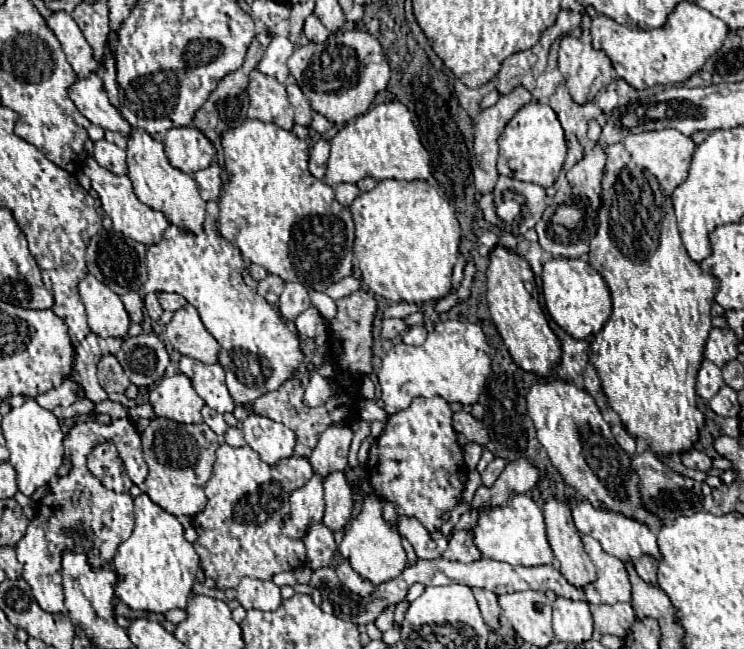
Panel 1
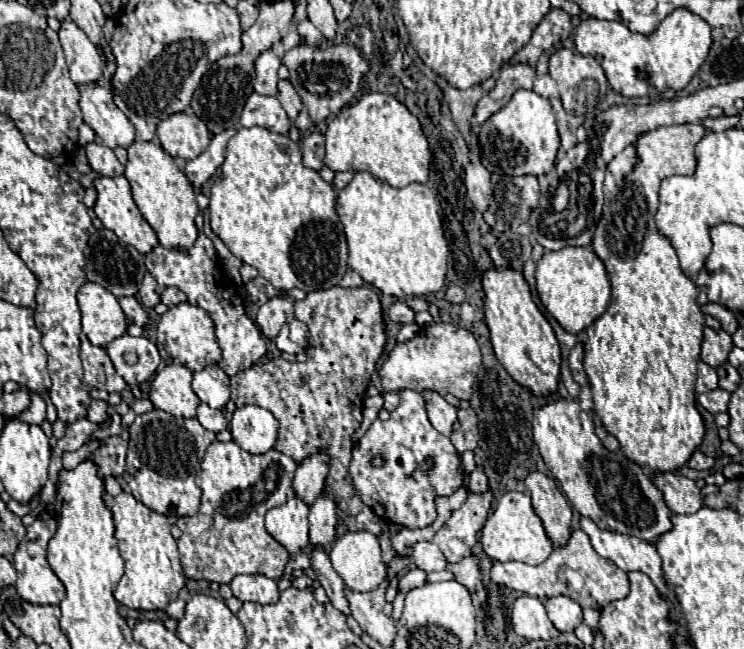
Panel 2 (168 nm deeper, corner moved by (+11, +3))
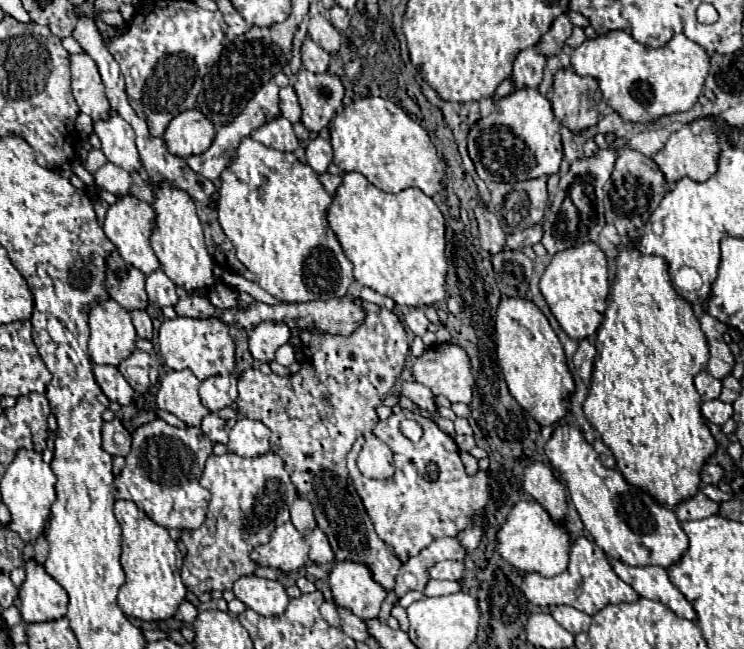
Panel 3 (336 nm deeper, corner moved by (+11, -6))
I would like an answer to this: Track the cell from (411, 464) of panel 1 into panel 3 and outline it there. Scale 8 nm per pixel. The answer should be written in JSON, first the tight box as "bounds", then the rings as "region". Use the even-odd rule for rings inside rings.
{"bounds":[348,408,488,562],"region":[[[402,408],[402,418],[418,420],[418,424],[424,428],[422,438],[416,444],[410,442],[398,430],[400,414],[392,414],[390,418],[380,420],[374,426],[374,436],[386,442],[390,450],[394,452],[394,468],[398,472],[394,472],[394,476],[388,480],[364,478],[356,466],[358,452],[364,444],[364,438],[360,436],[348,454],[348,474],[354,482],[358,496],[362,498],[362,504],[374,524],[376,534],[394,548],[396,556],[402,562],[406,562],[410,556],[416,556],[422,548],[426,548],[434,538],[456,536],[468,526],[470,516],[484,514],[484,506],[488,500],[488,478],[486,478],[486,472],[478,472],[476,476],[466,474],[460,462],[458,446],[448,434],[444,434],[434,424],[434,420],[424,418],[406,408]],[[428,462],[436,462],[440,468],[438,480],[434,482],[428,482],[426,478],[422,478],[424,466]]]}

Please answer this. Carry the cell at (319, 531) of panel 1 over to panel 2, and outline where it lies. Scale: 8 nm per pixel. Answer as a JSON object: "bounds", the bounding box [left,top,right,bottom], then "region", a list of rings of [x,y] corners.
{"bounds":[310,549,350,615],"region":[[[312,549],[310,553],[312,559],[312,569],[316,573],[316,579],[320,581],[320,585],[326,589],[326,595],[332,603],[332,607],[336,607],[338,611],[342,611],[344,615],[350,615],[350,607],[348,607],[348,599],[344,595],[344,581],[340,579],[340,575],[334,571],[328,555],[324,553],[324,549]]]}

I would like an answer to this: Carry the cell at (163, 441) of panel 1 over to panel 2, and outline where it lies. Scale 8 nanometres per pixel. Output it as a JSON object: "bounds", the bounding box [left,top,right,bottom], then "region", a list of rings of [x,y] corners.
{"bounds":[126,409,216,515],"region":[[[160,409],[138,415],[128,431],[126,471],[136,479],[142,503],[162,515],[196,515],[202,491],[194,479],[206,447],[216,439],[214,433],[204,429],[198,419],[176,419]]]}

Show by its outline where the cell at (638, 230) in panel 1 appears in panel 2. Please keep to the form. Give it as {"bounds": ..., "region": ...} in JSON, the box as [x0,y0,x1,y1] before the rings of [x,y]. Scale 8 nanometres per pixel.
{"bounds":[584,123,706,473],"region":[[[682,123],[682,125],[670,125],[670,127],[658,127],[654,131],[648,131],[644,135],[638,137],[636,141],[636,153],[638,153],[638,163],[634,167],[634,171],[630,173],[630,177],[626,179],[626,189],[616,197],[616,201],[606,203],[604,205],[604,215],[596,227],[596,235],[594,235],[594,253],[604,261],[610,283],[612,283],[612,299],[610,299],[610,307],[606,309],[606,313],[602,317],[598,317],[588,329],[586,329],[586,343],[584,343],[584,369],[588,375],[588,383],[592,389],[592,397],[594,397],[594,413],[602,419],[602,425],[606,427],[606,431],[610,435],[614,435],[620,441],[620,449],[622,453],[632,459],[634,463],[642,465],[642,467],[650,467],[652,473],[676,473],[680,467],[684,467],[688,463],[688,459],[692,457],[692,453],[696,451],[696,447],[702,443],[704,437],[704,421],[702,415],[696,409],[696,391],[694,391],[694,381],[696,381],[696,365],[700,361],[700,345],[702,345],[702,327],[704,327],[704,313],[700,311],[700,307],[696,305],[696,297],[700,293],[698,285],[686,277],[678,265],[678,257],[674,247],[670,245],[670,241],[660,235],[656,231],[656,223],[654,223],[654,213],[658,207],[658,185],[664,177],[670,175],[692,175],[696,171],[696,157],[694,157],[694,147],[696,143],[706,135],[706,129],[702,123]]]}

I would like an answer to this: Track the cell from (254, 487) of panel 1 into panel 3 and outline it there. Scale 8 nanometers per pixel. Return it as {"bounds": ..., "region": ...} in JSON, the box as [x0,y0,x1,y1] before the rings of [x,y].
{"bounds":[182,452,298,596],"region":[[[226,452],[222,456],[212,454],[206,460],[206,468],[202,472],[200,484],[212,494],[208,502],[206,520],[198,530],[182,530],[182,542],[186,544],[186,550],[188,550],[182,566],[182,582],[196,596],[212,590],[220,590],[220,592],[232,590],[232,584],[240,576],[252,576],[260,568],[260,564],[250,558],[250,552],[268,542],[272,528],[290,520],[288,510],[290,510],[290,504],[294,502],[294,496],[298,494],[294,484],[290,482],[290,474],[284,468],[284,460],[274,452],[256,456],[256,458],[242,458],[242,456],[236,456],[234,452]]]}

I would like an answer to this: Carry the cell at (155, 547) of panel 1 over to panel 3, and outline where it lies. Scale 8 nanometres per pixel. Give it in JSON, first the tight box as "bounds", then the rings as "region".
{"bounds":[114,500,186,622],"region":[[[118,500],[114,504],[114,516],[122,526],[122,568],[126,582],[118,592],[118,606],[126,616],[134,616],[146,622],[166,620],[176,614],[176,608],[186,596],[186,588],[180,580],[182,552],[170,538],[168,530],[152,522],[134,502]]]}

